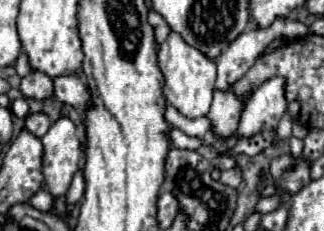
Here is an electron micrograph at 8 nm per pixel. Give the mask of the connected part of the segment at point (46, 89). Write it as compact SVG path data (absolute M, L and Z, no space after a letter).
M29 72L23 82L21 82L21 92L27 98L35 98L35 100L43 100L53 96L53 82L49 80L49 76L45 72Z

